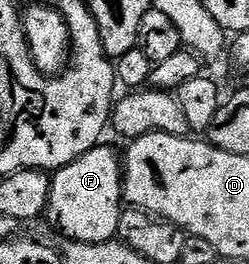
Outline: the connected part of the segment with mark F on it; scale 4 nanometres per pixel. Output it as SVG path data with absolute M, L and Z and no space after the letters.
M99 146L57 169L50 181L48 216L66 238L85 244L106 244L118 235L118 223L124 207L122 194L123 161L110 148Z

